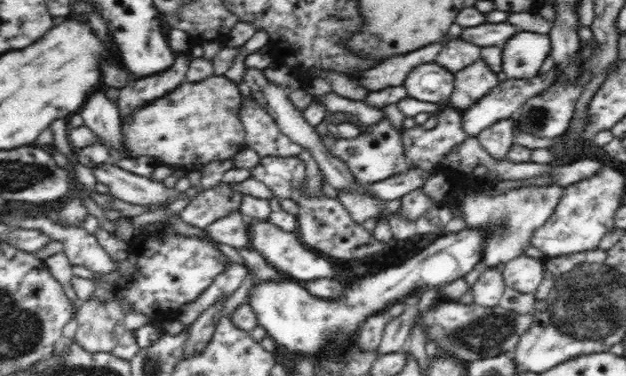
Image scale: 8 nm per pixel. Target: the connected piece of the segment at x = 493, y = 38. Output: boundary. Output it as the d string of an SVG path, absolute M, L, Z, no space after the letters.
M501 19L497 24L489 23L481 24L477 28L465 28L461 38L467 40L467 42L477 44L481 48L485 48L485 46L498 46L503 49L507 40L519 31L521 30L515 25L505 23L505 19Z

